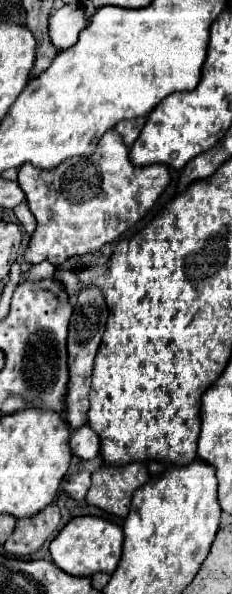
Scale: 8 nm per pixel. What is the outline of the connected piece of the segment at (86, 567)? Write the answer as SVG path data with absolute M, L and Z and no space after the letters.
M75 517L51 541L49 551L51 551L53 563L65 573L89 577L93 573L111 575L121 559L121 547L123 547L123 531L113 521L107 521L101 517Z

